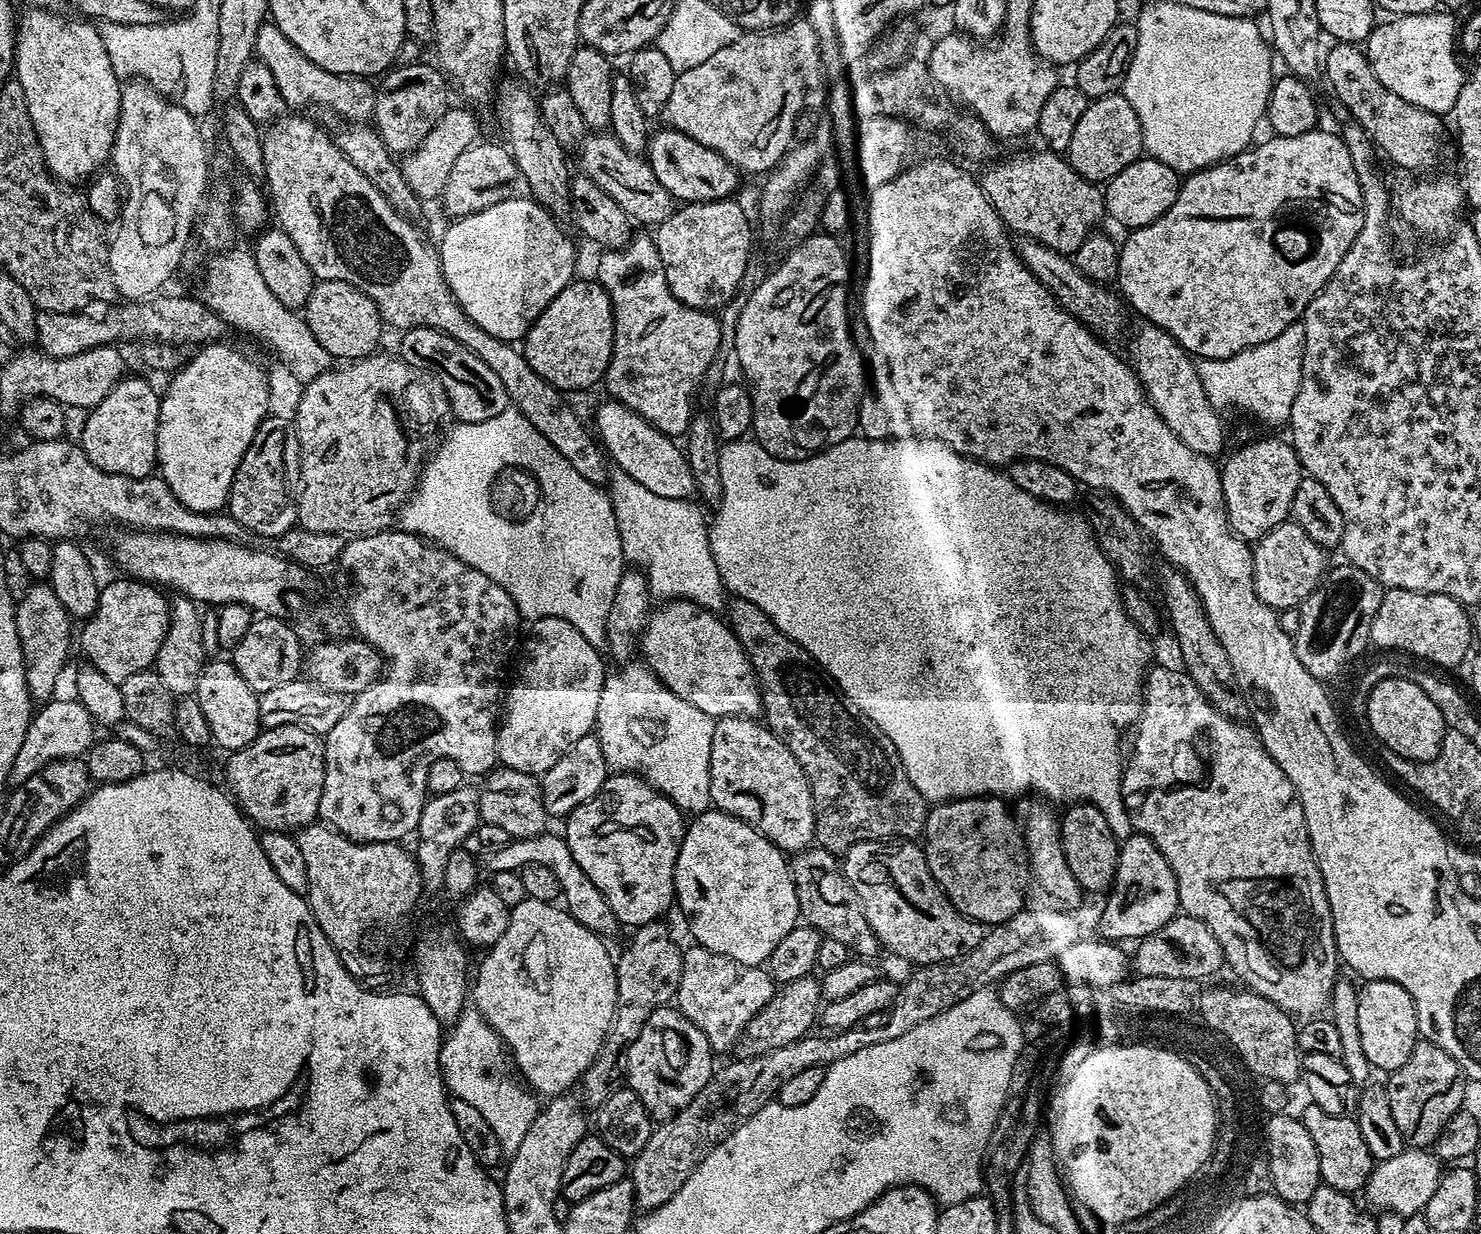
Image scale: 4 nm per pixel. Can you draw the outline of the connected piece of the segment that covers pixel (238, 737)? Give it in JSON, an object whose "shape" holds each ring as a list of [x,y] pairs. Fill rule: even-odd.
{"shape":[[[209,659],[198,678],[194,695],[198,706],[202,706],[202,714],[206,714],[206,723],[210,726],[212,744],[215,747],[228,748],[229,753],[237,752],[260,735],[260,697],[253,688],[246,686],[246,678],[238,674],[231,659]]]}

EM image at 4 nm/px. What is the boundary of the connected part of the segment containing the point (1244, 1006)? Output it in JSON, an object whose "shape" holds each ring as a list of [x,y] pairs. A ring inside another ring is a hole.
{"shape":[[[1214,988],[1201,997],[1199,1015],[1212,1028],[1218,1029],[1238,1050],[1249,1057],[1249,1063],[1271,1080],[1282,1078],[1282,1083],[1292,1086],[1302,1076],[1302,1053],[1296,1037],[1298,1024],[1284,1009],[1270,998],[1244,988]]]}

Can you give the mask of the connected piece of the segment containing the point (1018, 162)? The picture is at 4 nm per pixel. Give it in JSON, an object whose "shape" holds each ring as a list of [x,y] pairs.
{"shape":[[[1043,151],[1012,156],[1009,160],[997,159],[991,165],[993,168],[982,176],[984,193],[1009,229],[1016,231],[1017,228],[1018,231],[1025,232],[1028,240],[1037,240],[1042,246],[1050,246],[1050,250],[1074,254],[1097,231],[1096,223],[1102,218],[1105,219],[1104,194],[1092,181],[1082,178],[1082,174],[1078,174],[1078,170],[1074,170],[1061,153]]]}

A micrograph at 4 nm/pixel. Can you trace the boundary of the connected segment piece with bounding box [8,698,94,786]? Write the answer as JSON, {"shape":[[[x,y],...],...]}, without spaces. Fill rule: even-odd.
{"shape":[[[53,698],[43,705],[44,708],[35,713],[26,730],[26,738],[22,738],[22,746],[14,757],[14,764],[10,766],[8,775],[9,785],[20,784],[30,778],[52,760],[74,760],[83,757],[94,743],[92,728],[94,721],[88,711],[84,709],[79,699],[60,700]]]}

